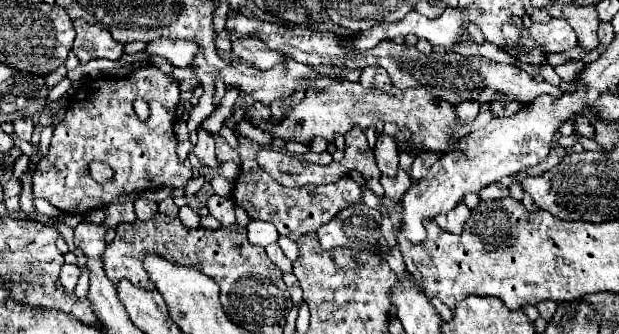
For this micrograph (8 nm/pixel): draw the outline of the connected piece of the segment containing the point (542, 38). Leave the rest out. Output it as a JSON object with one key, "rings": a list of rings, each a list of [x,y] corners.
{"rings":[[[551,20],[547,24],[531,24],[529,34],[539,42],[547,52],[563,52],[577,46],[577,38],[567,20]]]}

